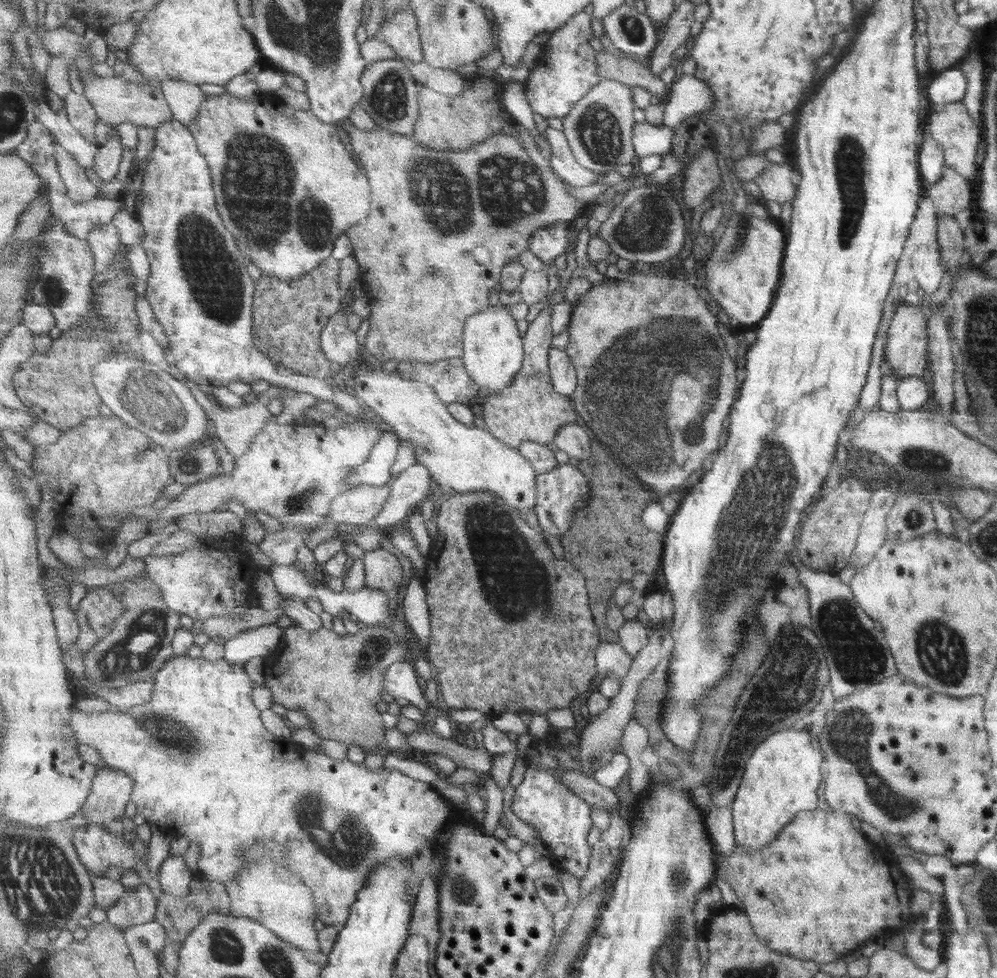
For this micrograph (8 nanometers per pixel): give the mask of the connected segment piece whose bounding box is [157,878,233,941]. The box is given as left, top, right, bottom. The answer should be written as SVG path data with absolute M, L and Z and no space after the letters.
M208 878L206 880L193 880L191 893L186 897L177 897L163 892L158 899L157 921L167 928L170 940L174 941L186 941L187 938L190 938L194 929L209 914L220 913L230 915L233 909L233 902L227 885Z

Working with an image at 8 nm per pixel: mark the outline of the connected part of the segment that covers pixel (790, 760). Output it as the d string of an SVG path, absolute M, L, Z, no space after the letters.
M787 728L770 734L764 742L758 744L753 756L746 762L745 773L741 786L737 790L731 809L734 825L735 841L739 846L759 850L770 844L778 833L791 821L799 812L818 809L818 786L824 779L823 757L816 745L814 736L799 728Z

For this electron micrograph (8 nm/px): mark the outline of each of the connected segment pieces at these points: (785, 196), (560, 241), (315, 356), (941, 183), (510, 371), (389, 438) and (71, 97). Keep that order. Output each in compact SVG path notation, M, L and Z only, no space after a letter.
M785 161L780 164L769 162L763 173L754 180L762 190L763 201L774 200L780 205L784 202L791 203L795 199L797 189L790 179L792 174L794 168Z
M565 223L537 230L529 240L529 248L550 265L570 248L569 225Z
M332 257L298 279L287 281L265 274L256 282L254 336L257 345L279 366L325 380L334 376L334 364L323 347L322 335L330 319L343 308L341 266L341 261Z
M946 164L938 182L930 186L928 192L937 210L936 218L940 215L954 217L958 213L967 214L970 204L975 202L969 182Z
M499 304L469 318L465 330L465 355L463 359L466 361L470 374L480 386L490 388L491 392L501 391L510 386L517 377L517 374L524 368L525 358L525 337L522 337L522 334L520 334L518 318L513 315L511 307Z
M386 427L382 433L382 438L374 446L371 457L366 464L355 468L355 473L349 478L350 486L360 485L388 486L392 480L392 466L396 464L398 458L398 446L401 438L394 429Z
M72 91L66 98L66 112L68 112L72 124L84 134L84 136L98 144L96 128L98 128L99 114L87 95Z

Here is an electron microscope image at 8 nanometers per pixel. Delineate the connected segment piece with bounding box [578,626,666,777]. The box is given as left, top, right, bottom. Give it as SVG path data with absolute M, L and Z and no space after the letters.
M653 627L649 637L649 645L635 658L630 674L621 680L621 693L613 698L613 705L602 714L590 720L589 725L582 733L579 744L579 761L582 763L587 776L594 777L596 771L610 765L613 756L623 752L623 740L632 720L636 720L634 713L637 707L637 700L642 689L642 683L661 665L662 654L664 654L664 640L662 639L662 628Z

